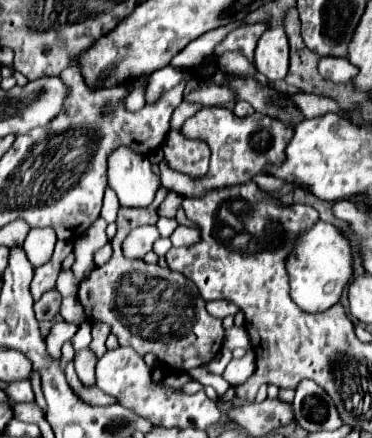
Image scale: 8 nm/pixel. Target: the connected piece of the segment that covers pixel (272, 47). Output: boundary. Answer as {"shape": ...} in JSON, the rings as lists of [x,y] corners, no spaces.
{"shape":[[[278,23],[262,35],[254,55],[256,69],[268,77],[268,81],[282,81],[288,73],[288,37]]]}

